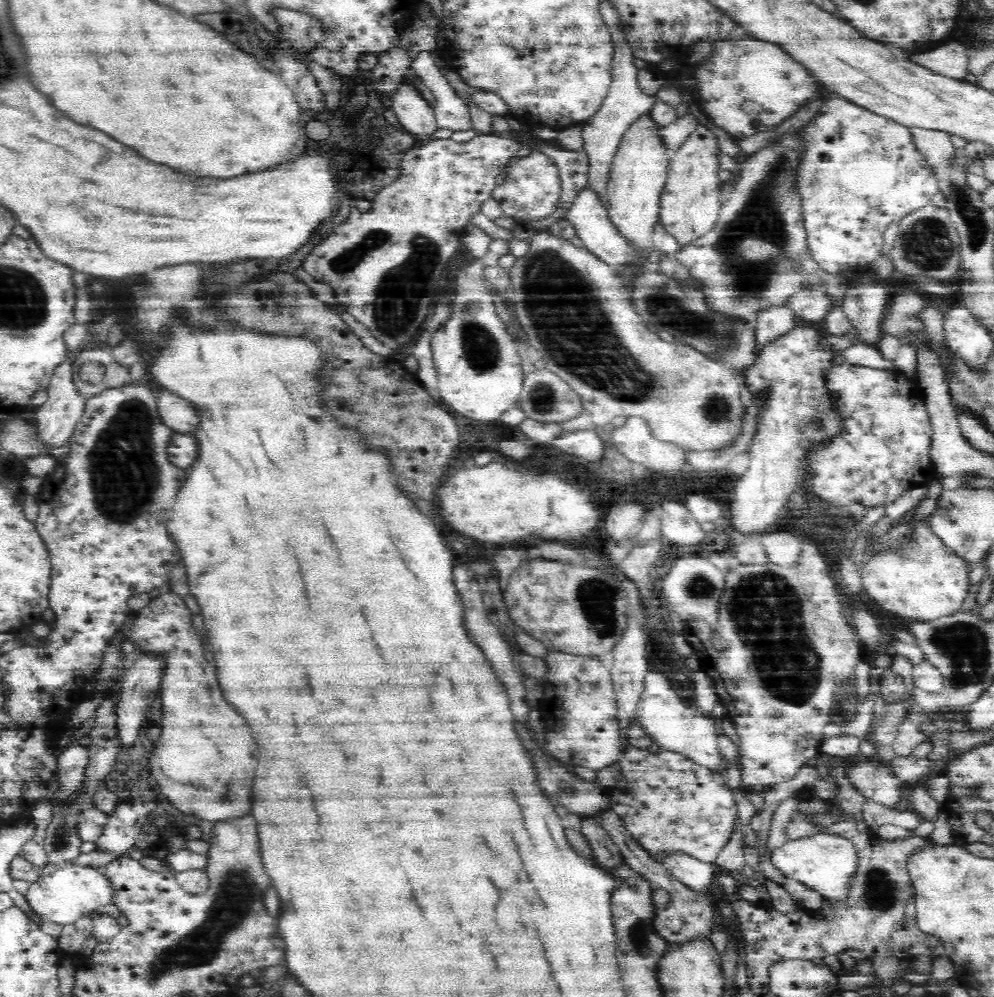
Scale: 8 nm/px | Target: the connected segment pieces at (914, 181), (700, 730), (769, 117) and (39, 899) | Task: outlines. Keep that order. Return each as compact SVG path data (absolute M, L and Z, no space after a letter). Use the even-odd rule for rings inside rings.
M847 99L828 100L820 108L817 115L807 125L807 140L810 140L810 147L808 147L807 155L804 155L803 163L799 166L799 191L803 196L805 227L807 228L811 253L815 257L815 261L820 264L820 268L823 268L826 272L834 273L842 266L866 264L878 258L881 255L884 230L887 226L892 222L903 219L909 212L930 205L930 198L938 192L938 185L936 185L932 171L928 170L924 159L917 154L916 147L912 146L912 137L908 134L908 127L892 118L858 106Z
M654 668L645 672L644 688L637 701L634 718L636 726L640 727L640 730L662 750L680 753L696 764L704 765L714 771L719 770L720 755L716 742L719 736L716 735L712 717L694 707L686 706L664 672L656 671Z
M744 34L746 38L738 40L738 36L726 38L713 44L712 56L705 62L694 65L697 67L697 88L700 90L702 102L711 113L711 120L724 131L729 133L733 139L748 138L758 132L768 132L774 129L785 118L796 112L806 104L808 98L816 92L818 84L814 82L812 74L804 68L802 63L794 60L788 53L777 44L752 40L752 37Z
M70 863L32 882L26 897L42 919L52 920L64 926L76 922L82 916L89 915L100 906L112 904L116 891L118 888L115 888L111 877L102 869L92 865L81 866Z

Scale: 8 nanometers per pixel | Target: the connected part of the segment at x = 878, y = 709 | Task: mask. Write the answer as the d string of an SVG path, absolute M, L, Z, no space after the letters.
M880 696L875 704L874 718L869 729L869 736L880 745L890 745L896 737L896 722L904 714L902 702L886 705Z

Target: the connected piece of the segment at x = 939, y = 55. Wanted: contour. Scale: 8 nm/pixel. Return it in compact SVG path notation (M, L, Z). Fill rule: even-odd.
M950 39L946 46L940 46L932 52L924 52L912 56L910 60L922 64L930 70L953 79L963 79L968 76L968 56L966 47Z

